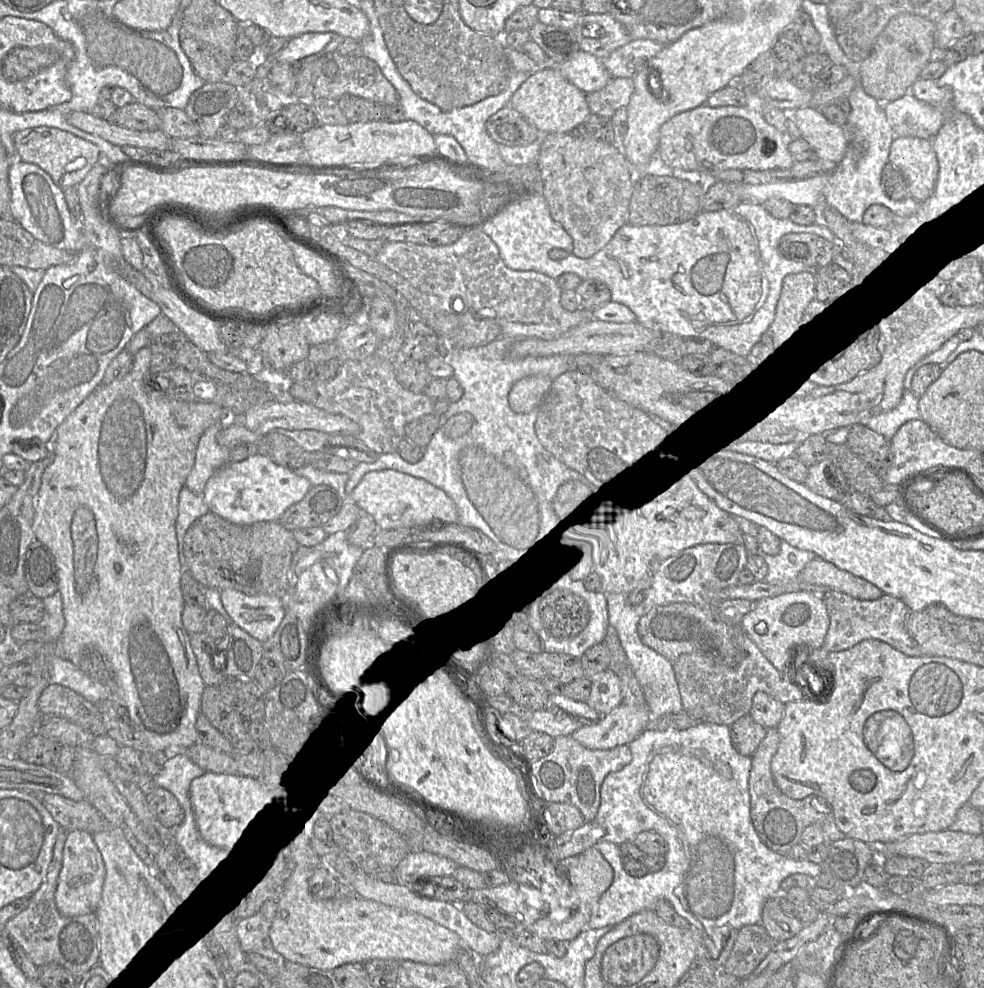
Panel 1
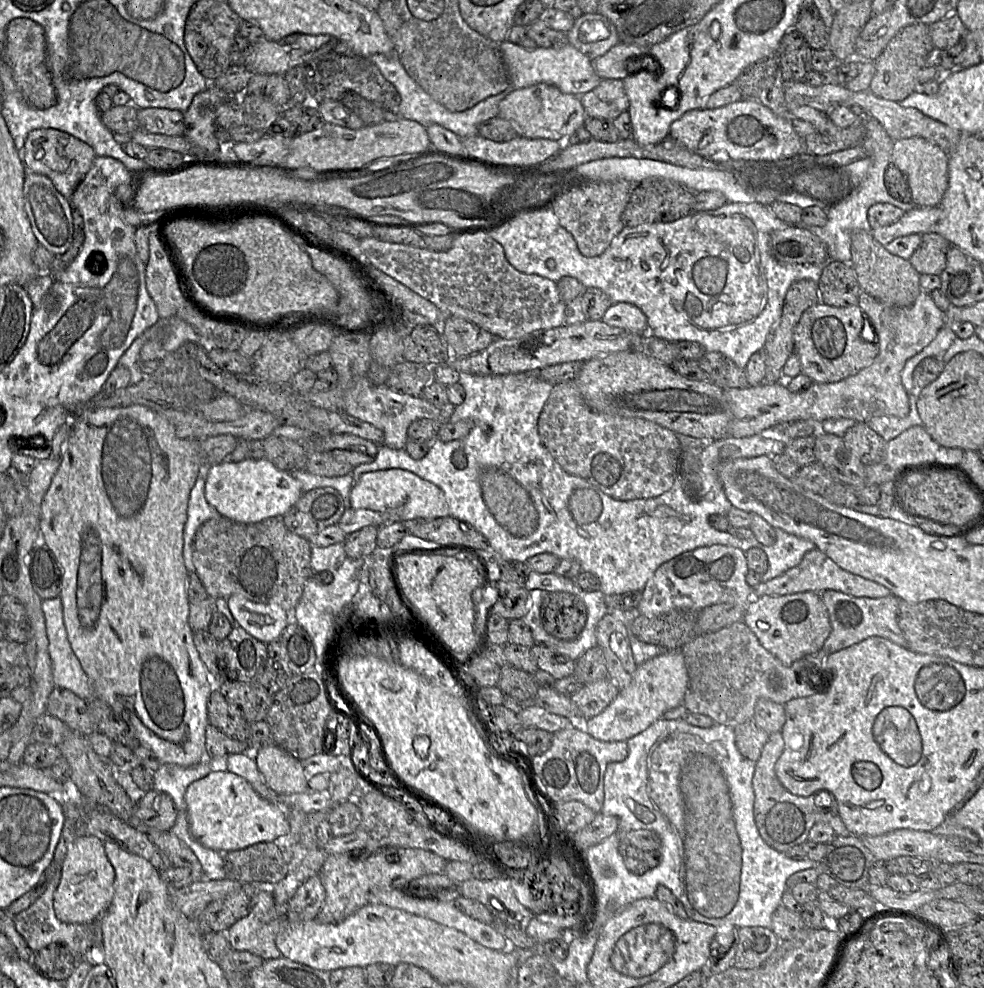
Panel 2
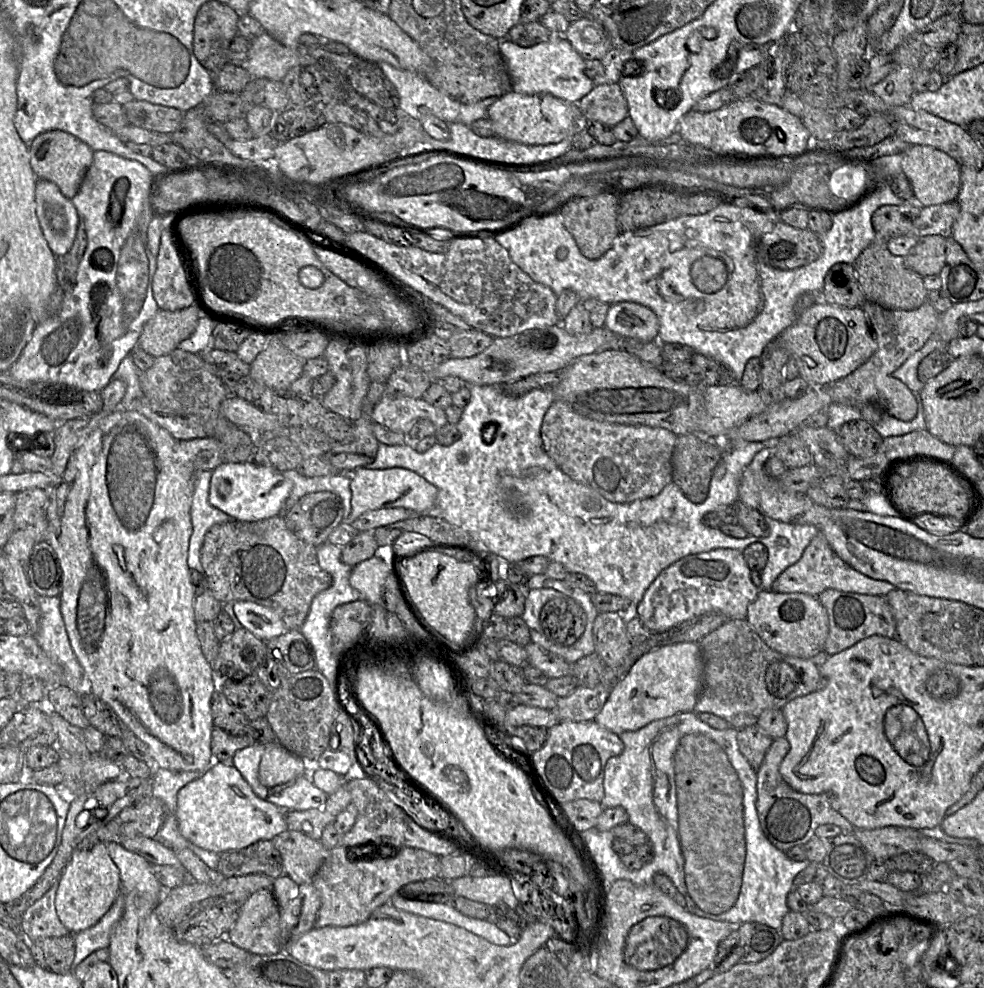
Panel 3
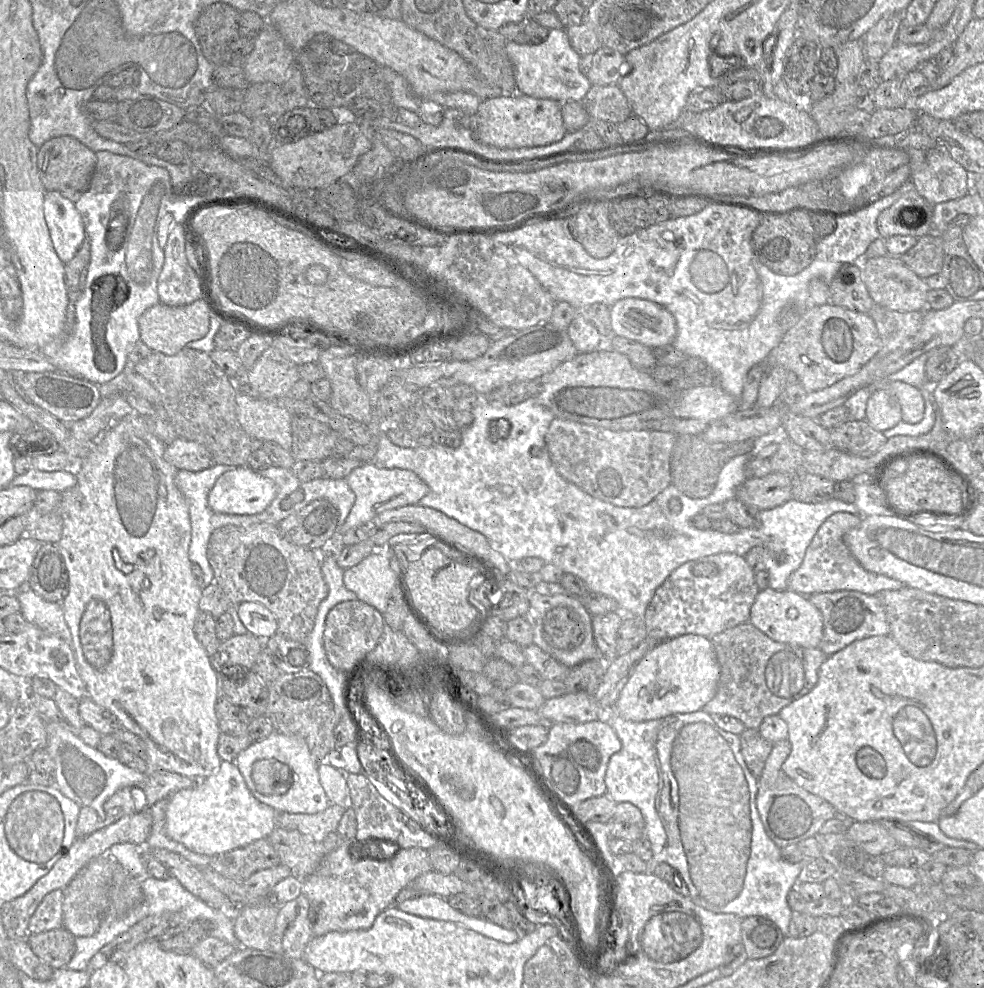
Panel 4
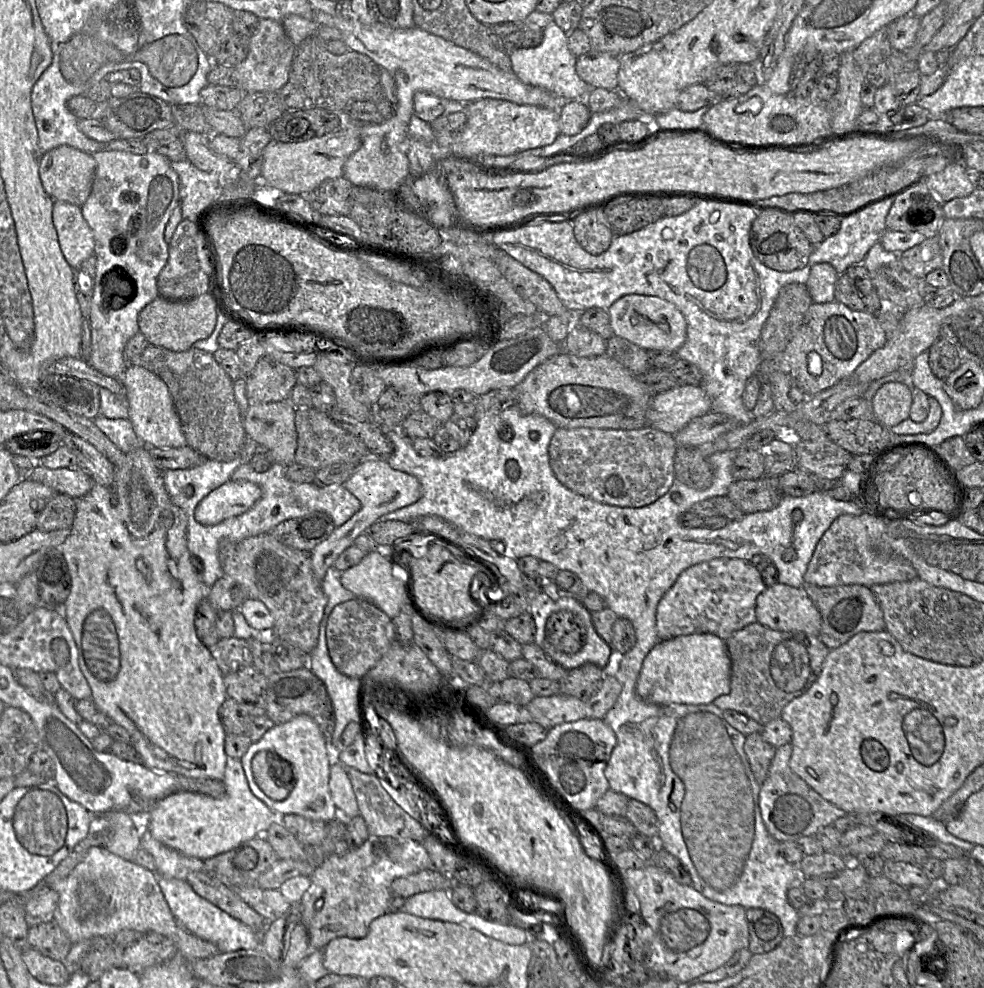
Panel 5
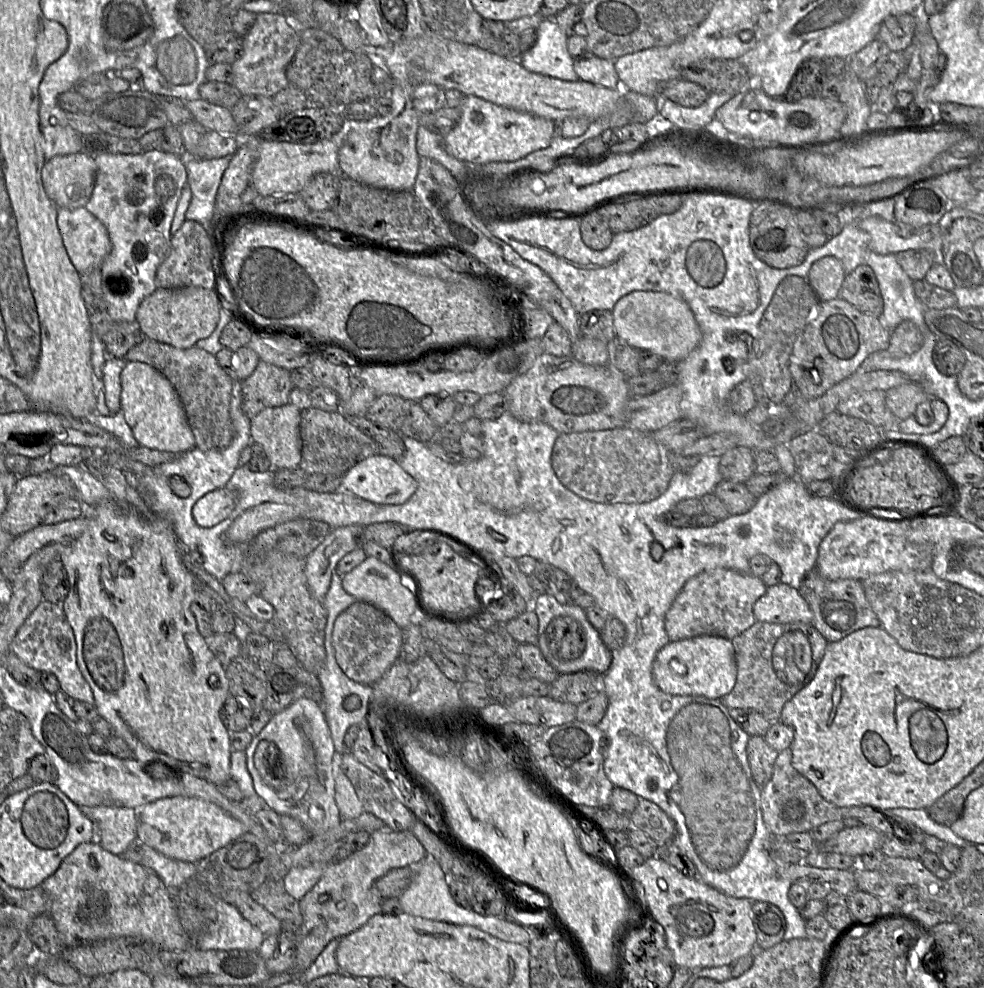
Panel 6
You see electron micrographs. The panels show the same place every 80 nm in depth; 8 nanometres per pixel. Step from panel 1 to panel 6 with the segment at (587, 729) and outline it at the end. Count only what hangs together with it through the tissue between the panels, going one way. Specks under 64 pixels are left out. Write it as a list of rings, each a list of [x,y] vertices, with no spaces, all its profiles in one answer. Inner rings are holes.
[[[715,636],[670,641],[657,653],[652,677],[658,688],[667,694],[721,699],[732,691],[737,677],[732,642]]]

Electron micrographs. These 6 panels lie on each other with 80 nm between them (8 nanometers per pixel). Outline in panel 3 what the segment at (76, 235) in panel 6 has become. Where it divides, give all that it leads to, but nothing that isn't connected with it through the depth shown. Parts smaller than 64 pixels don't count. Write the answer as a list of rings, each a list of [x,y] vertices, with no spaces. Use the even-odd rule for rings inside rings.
[[[38,179],[35,189],[36,215],[47,243],[56,257],[72,247],[79,214],[70,199],[51,181]]]

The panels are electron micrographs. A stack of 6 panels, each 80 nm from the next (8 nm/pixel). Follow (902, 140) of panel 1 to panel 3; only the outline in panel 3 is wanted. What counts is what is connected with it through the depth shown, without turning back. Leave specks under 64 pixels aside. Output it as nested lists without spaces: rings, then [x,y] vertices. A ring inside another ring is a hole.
[[[910,145],[902,152],[901,167],[912,186],[914,202],[921,207],[957,200],[961,185],[961,165],[944,151],[929,145]]]

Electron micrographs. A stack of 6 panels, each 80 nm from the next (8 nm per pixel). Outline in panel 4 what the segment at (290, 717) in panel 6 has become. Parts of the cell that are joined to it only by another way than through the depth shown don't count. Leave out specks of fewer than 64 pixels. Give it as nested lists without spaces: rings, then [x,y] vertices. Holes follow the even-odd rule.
[[[274,731],[267,738],[258,742],[252,742],[250,746],[236,756],[234,763],[241,772],[244,781],[253,796],[260,802],[275,809],[277,813],[315,814],[325,810],[330,805],[326,793],[319,781],[319,762],[313,758],[306,742],[299,736],[282,734]],[[269,758],[274,758],[279,762],[288,765],[292,771],[292,784],[289,790],[282,795],[264,795],[257,791],[253,781],[252,768],[254,763],[258,760]]]

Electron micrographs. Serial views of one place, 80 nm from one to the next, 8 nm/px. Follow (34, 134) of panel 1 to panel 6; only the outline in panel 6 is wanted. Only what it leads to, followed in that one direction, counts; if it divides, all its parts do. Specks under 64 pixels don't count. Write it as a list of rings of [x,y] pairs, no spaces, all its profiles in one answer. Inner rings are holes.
[[[80,151],[46,160],[41,178],[47,196],[58,208],[85,207],[97,174],[95,158]]]

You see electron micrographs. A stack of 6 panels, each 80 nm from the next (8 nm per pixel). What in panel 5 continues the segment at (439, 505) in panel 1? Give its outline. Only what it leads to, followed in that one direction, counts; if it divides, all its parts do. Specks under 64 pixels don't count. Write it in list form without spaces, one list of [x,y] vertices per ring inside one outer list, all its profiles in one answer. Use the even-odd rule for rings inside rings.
[[[369,457],[359,463],[344,486],[356,496],[360,503],[360,510],[343,525],[338,526],[332,534],[318,544],[311,552],[311,562],[316,578],[322,581],[327,570],[334,565],[339,555],[354,544],[355,539],[366,532],[369,527],[379,521],[382,516],[417,502],[422,496],[419,480],[406,472],[393,469],[387,458]]]

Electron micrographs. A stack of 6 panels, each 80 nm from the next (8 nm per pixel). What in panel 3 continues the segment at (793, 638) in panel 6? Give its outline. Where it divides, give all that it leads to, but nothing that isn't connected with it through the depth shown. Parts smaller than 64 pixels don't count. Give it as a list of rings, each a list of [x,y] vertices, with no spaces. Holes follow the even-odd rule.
[[[728,620],[698,643],[703,676],[693,711],[717,715],[734,729],[756,725],[763,711],[782,709],[791,700],[820,689],[819,669],[829,657],[824,651],[808,659],[782,655],[769,648],[746,620]]]

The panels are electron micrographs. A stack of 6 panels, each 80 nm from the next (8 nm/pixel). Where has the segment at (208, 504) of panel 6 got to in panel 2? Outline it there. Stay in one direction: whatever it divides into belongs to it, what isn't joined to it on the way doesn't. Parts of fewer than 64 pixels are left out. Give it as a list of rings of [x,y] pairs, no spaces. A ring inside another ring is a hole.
[[[246,458],[239,462],[225,460],[204,469],[205,498],[220,515],[238,523],[257,523],[280,517],[303,494],[301,483],[290,472],[282,471],[267,458]]]

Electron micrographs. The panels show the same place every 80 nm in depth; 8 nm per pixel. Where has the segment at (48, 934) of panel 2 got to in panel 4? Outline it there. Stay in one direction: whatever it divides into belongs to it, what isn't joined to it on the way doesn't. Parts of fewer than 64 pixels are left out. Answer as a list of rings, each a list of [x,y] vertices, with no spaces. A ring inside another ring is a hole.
[[[63,889],[48,892],[29,918],[28,933],[41,933],[63,927],[62,900]]]

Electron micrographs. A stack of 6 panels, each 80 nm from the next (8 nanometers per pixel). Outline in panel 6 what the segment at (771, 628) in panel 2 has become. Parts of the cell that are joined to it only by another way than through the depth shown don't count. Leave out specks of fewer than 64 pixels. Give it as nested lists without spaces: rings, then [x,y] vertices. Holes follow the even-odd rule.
[[[787,584],[767,587],[766,592],[753,606],[758,622],[772,624],[812,624],[814,614],[799,591]]]

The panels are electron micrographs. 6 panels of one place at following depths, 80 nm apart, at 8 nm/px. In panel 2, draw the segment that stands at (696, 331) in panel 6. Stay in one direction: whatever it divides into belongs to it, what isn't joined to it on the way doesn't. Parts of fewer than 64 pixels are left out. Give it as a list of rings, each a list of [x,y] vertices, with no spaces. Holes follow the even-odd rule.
[[[613,303],[606,310],[601,321],[639,334],[649,333],[647,316],[639,307],[631,303]]]

